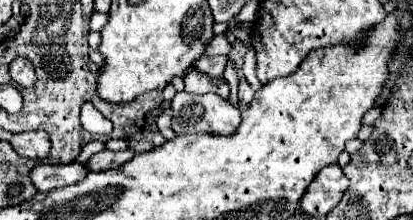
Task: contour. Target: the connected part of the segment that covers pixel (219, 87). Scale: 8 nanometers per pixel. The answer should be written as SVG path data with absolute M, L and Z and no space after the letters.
M195 69L187 71L187 75L185 75L185 91L187 93L195 93L195 95L217 93L223 99L229 97L229 85L227 85L227 81L223 81L223 79L211 79L207 75L199 75Z

